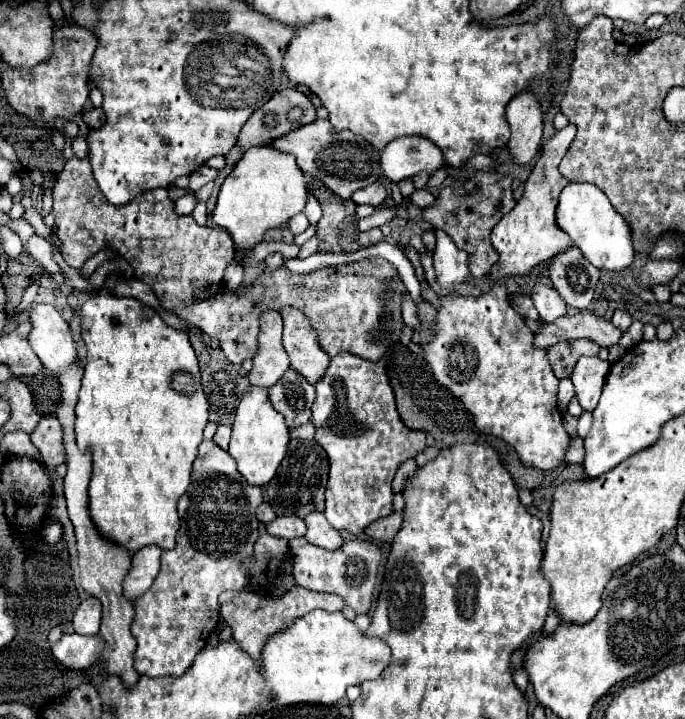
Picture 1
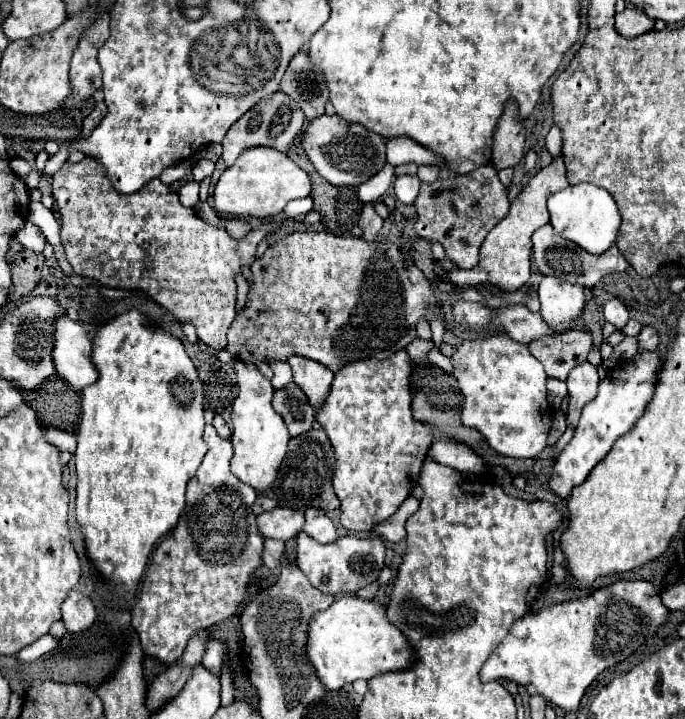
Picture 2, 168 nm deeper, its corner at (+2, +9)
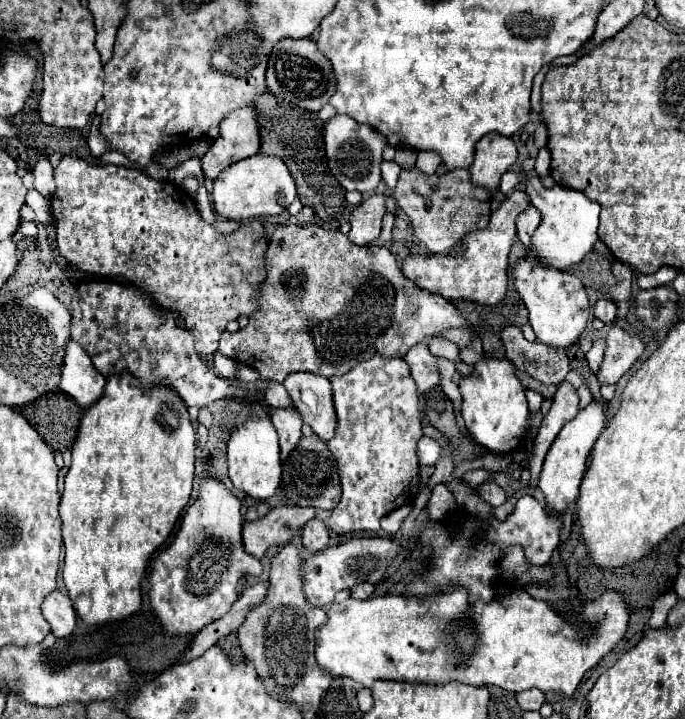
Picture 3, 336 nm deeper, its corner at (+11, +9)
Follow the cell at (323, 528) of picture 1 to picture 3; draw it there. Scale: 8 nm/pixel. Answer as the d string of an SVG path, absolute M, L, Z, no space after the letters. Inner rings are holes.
M313 517L311 521L307 521L301 529L301 537L303 537L303 545L311 551L311 553L317 553L321 549L327 547L327 541L329 541L329 533L327 533L327 527L325 523L319 519L319 517Z

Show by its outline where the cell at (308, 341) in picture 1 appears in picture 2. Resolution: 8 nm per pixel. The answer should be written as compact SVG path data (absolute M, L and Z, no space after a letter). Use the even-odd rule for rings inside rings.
M290 355L288 363L294 373L294 383L306 393L308 403L318 413L322 409L322 401L326 401L326 397L328 397L334 373L330 369L326 369L324 365L310 361L306 357Z

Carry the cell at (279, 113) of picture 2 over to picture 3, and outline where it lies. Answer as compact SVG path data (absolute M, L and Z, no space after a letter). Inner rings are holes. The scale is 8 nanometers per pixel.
M253 105L229 113L229 117L225 117L225 121L221 123L219 137L201 159L205 177L217 179L217 175L227 165L257 155L261 151L259 129L259 113Z

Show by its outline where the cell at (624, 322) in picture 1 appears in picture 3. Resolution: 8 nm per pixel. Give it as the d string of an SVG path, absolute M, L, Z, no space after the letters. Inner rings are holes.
M599 299L593 307L593 315L595 315L595 319L601 319L603 323L613 323L615 315L617 315L617 307L611 299Z

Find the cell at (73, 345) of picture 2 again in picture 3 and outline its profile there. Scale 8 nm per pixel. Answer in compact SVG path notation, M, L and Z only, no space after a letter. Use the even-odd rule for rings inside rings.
M69 339L65 345L59 389L71 395L81 407L89 407L103 393L103 387L105 377L93 367L93 361L81 349L81 345Z

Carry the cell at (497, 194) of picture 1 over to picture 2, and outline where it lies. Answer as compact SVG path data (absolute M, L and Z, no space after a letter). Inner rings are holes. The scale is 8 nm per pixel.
M492 165L478 167L468 175L422 183L420 193L414 201L414 207L418 211L414 231L422 239L442 243L442 247L446 249L446 257L460 269L472 269L478 265L478 249L482 241L508 213L510 201L506 195L508 189L500 183L498 173Z

